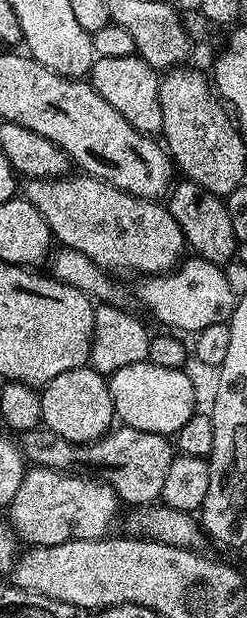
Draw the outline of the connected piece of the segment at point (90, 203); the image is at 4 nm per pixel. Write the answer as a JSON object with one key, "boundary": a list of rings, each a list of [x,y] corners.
{"boundary":[[[68,174],[56,180],[28,179],[26,185],[25,198],[43,215],[52,237],[62,247],[85,254],[104,270],[116,268],[119,272],[157,276],[184,259],[183,231],[162,203],[134,196],[86,174]]]}

